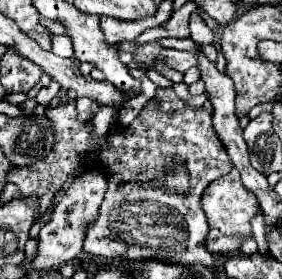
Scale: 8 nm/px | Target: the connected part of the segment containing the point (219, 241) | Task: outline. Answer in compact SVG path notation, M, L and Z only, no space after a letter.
M231 170L229 174L213 180L207 190L203 192L201 198L201 206L203 212L207 216L207 224L209 224L209 234L207 234L207 250L209 252L239 252L241 250L241 242L235 238L237 234L251 234L251 224L249 220L257 214L259 202L257 198L241 184L239 180L239 170Z

